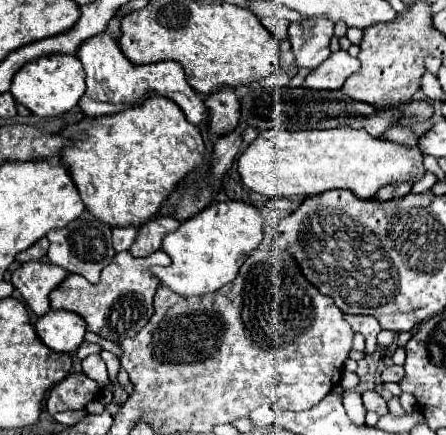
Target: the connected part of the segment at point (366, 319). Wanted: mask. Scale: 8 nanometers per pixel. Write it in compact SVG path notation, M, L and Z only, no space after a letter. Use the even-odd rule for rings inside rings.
M344 315L350 327L366 337L366 353L374 353L376 349L376 335L380 333L380 323L372 315Z

